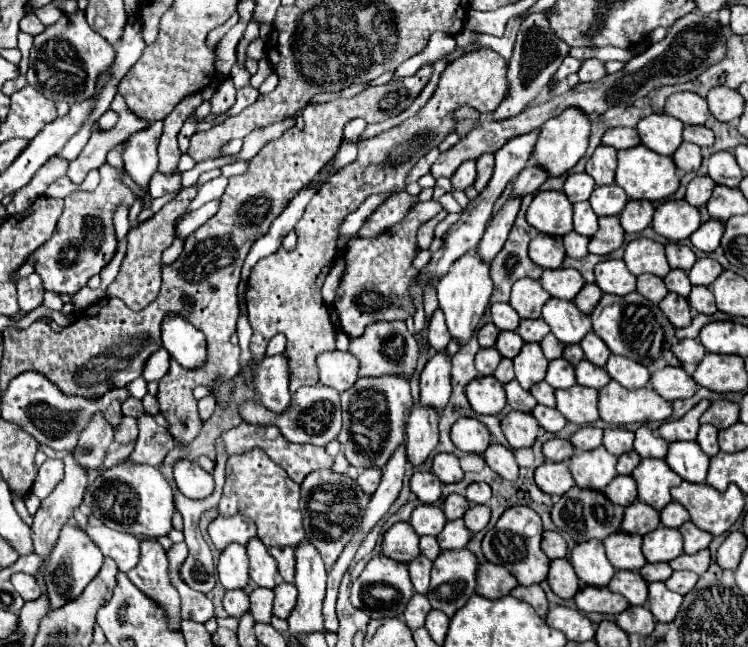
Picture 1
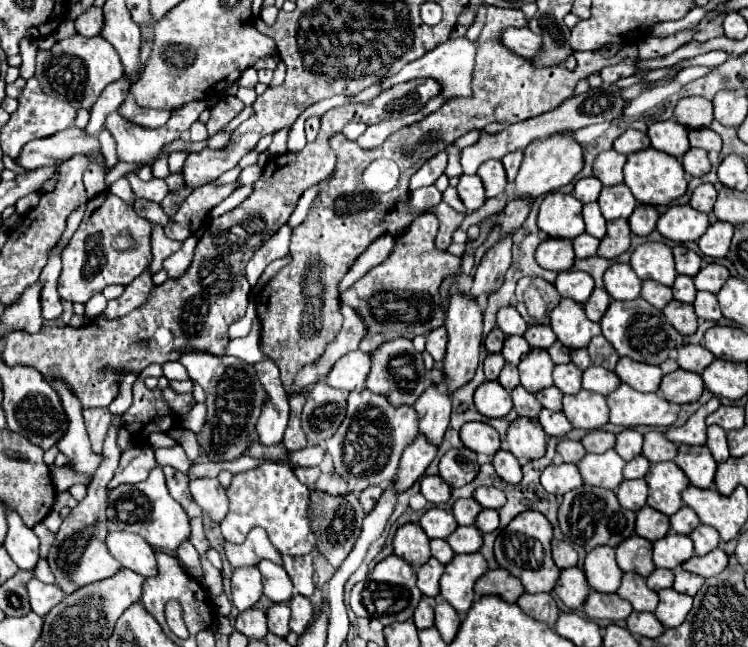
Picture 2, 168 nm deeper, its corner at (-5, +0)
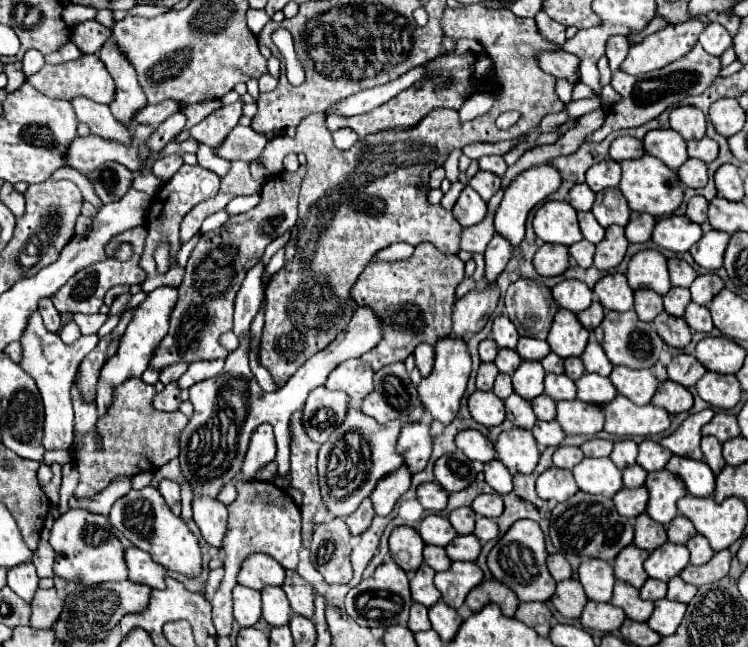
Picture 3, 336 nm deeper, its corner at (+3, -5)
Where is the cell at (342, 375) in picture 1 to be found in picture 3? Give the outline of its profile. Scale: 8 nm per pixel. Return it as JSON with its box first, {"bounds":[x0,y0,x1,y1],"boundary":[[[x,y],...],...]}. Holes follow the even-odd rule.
{"bounds":[325,359,373,407],"boundary":[[[361,359],[343,361],[331,371],[325,387],[331,391],[347,393],[353,401],[353,407],[359,407],[373,389],[373,369]]]}

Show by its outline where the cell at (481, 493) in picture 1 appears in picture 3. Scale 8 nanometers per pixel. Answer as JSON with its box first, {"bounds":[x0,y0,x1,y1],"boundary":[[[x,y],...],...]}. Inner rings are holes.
{"bounds":[473,493,503,519],"boundary":[[[491,493],[491,495],[479,495],[475,501],[473,501],[473,511],[481,517],[491,517],[491,519],[497,519],[501,513],[503,513],[503,499],[501,495],[497,493]]]}

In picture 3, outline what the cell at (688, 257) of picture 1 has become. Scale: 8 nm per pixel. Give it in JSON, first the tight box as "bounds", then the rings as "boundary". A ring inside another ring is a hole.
{"bounds":[669,259,697,287],"boundary":[[[669,259],[669,275],[671,275],[671,285],[675,287],[689,287],[695,277],[697,277],[697,271],[683,259]]]}

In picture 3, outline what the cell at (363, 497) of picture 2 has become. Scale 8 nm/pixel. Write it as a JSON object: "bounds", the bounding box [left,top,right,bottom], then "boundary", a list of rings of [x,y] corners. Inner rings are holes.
{"bounds":[345,499,373,535],"boundary":[[[365,499],[359,505],[359,509],[345,519],[345,523],[347,523],[351,535],[361,535],[361,533],[365,533],[369,529],[371,519],[373,519],[373,505],[371,505],[371,499]]]}

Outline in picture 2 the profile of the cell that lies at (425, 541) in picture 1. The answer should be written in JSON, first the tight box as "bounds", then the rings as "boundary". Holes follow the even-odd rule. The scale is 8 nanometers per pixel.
{"bounds":[431,540,455,564],"boundary":[[[431,540],[431,554],[441,562],[441,564],[447,564],[455,552],[451,550],[451,546],[445,542],[445,540]]]}

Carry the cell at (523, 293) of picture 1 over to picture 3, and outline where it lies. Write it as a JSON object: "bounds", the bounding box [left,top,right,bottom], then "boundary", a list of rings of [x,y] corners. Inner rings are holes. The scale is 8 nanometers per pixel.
{"bounds":[505,279,557,339],"boundary":[[[519,279],[519,281],[511,283],[507,289],[507,295],[505,295],[505,307],[507,307],[509,319],[517,325],[519,335],[527,335],[527,337],[535,337],[535,339],[547,337],[555,309],[557,309],[557,305],[551,301],[547,289],[535,279]]]}

